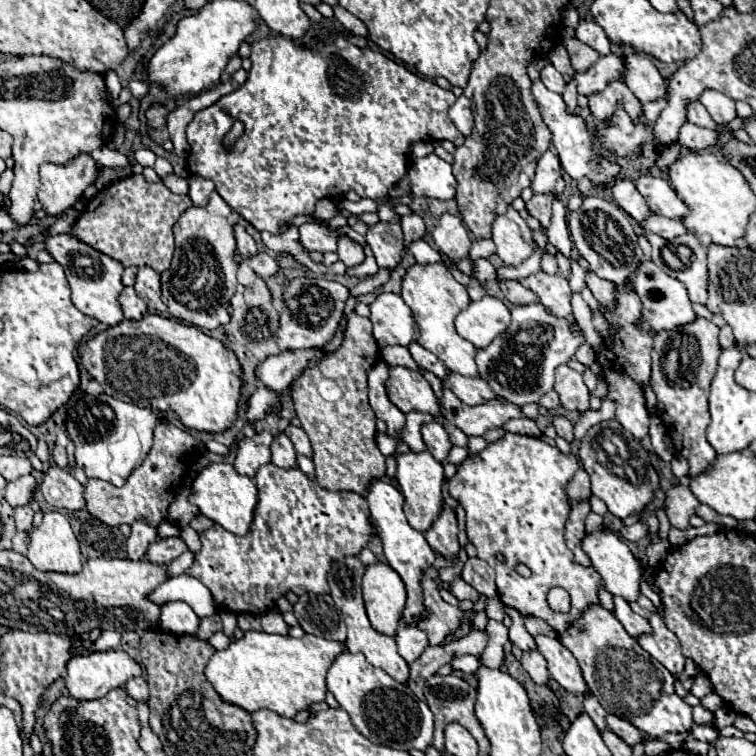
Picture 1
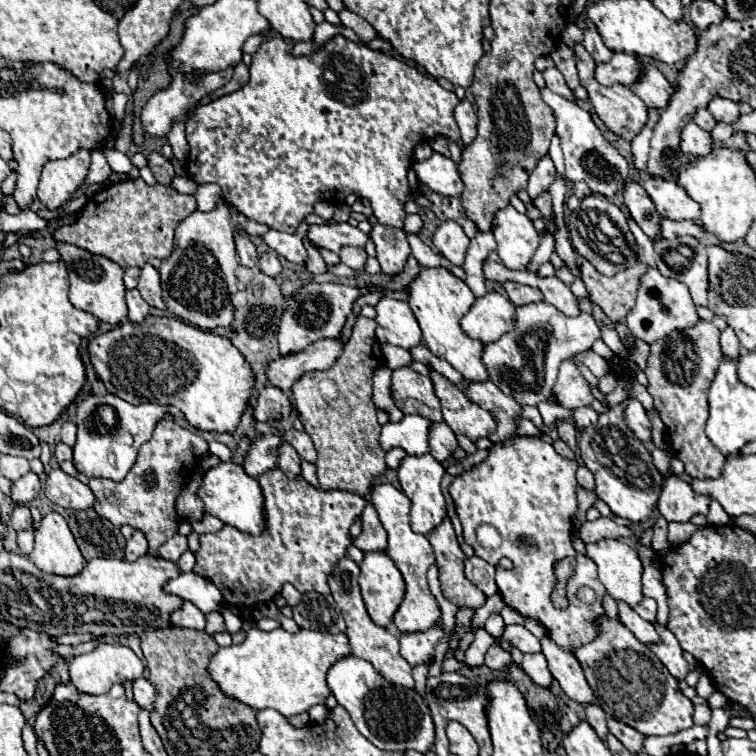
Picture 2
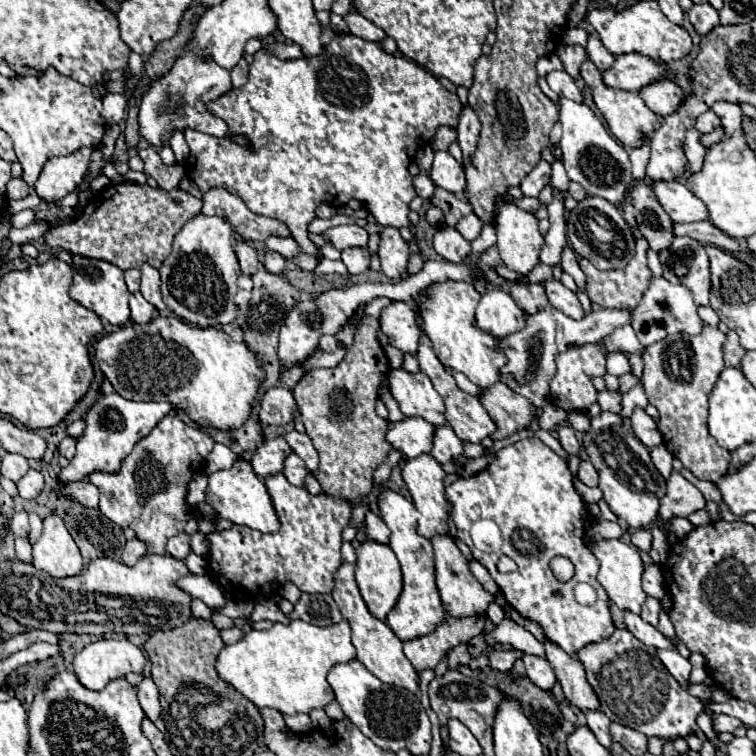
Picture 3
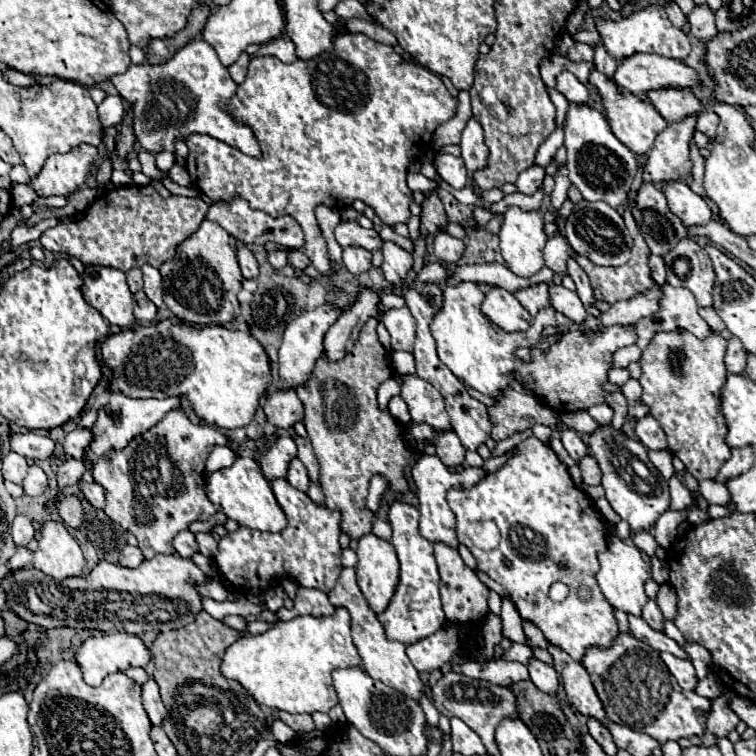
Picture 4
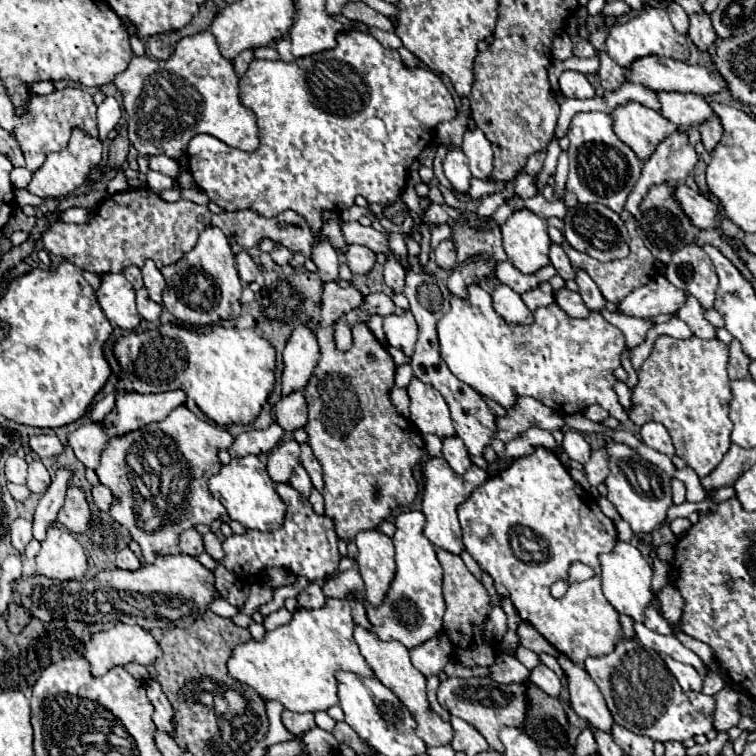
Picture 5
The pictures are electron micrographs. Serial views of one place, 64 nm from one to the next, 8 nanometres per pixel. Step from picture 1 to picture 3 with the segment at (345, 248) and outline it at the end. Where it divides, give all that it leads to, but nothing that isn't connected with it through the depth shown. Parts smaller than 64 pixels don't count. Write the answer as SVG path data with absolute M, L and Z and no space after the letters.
M346 248L342 250L342 262L350 274L362 274L370 266L370 252L366 248Z

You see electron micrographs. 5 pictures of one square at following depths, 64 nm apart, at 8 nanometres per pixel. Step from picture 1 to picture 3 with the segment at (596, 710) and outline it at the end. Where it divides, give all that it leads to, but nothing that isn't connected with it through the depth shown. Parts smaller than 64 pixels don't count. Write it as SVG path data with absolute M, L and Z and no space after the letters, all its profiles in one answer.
M586 712L586 718L588 718L588 728L592 730L592 734L598 738L598 742L610 750L612 748L612 736L608 732L608 716L604 712Z

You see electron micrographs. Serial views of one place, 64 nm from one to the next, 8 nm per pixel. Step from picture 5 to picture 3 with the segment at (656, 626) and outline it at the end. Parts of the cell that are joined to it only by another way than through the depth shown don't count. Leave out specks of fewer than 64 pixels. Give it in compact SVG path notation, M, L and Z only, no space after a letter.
M648 598L646 600L646 604L644 604L644 608L642 608L642 618L648 622L648 624L652 624L652 626L658 626L658 614L660 614L660 602L656 600L656 598Z

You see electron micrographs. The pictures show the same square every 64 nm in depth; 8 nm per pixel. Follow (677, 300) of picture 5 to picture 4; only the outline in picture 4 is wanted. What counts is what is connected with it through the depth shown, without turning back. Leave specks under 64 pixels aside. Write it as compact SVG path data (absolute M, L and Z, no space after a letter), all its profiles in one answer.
M654 282L648 290L636 294L634 298L616 302L608 312L600 314L602 324L614 326L614 324L636 324L638 320L652 316L660 308L662 300L662 284Z

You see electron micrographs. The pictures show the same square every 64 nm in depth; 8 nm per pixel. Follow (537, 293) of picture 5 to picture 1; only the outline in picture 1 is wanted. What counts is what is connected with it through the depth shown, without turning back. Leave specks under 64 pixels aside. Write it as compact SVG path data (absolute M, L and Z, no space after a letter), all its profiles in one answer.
M504 280L500 282L500 288L504 292L504 296L512 302L512 304L532 304L532 302L538 302L538 296L536 292L524 288L520 282L516 280Z

